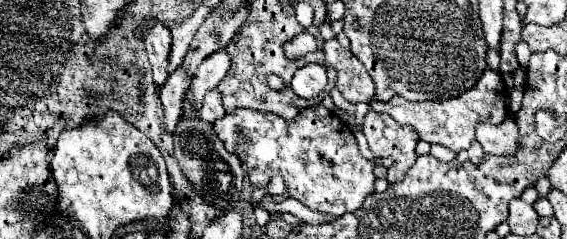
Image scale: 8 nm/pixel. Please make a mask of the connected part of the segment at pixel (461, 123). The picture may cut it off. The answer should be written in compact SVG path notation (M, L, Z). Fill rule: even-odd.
M486 67L484 75L478 79L478 83L470 91L466 91L466 93L454 97L454 99L448 99L448 101L412 103L412 101L406 101L402 97L392 97L386 103L372 99L372 103L368 103L368 105L370 105L370 109L374 109L378 113L386 111L388 115L392 115L402 125L412 125L422 141L440 143L440 145L452 149L454 153L468 149L470 143L476 139L474 137L474 125L476 123L480 123L480 121L502 123L502 119L506 119L506 115L508 115L506 85L504 85L500 73L490 69L490 67Z

